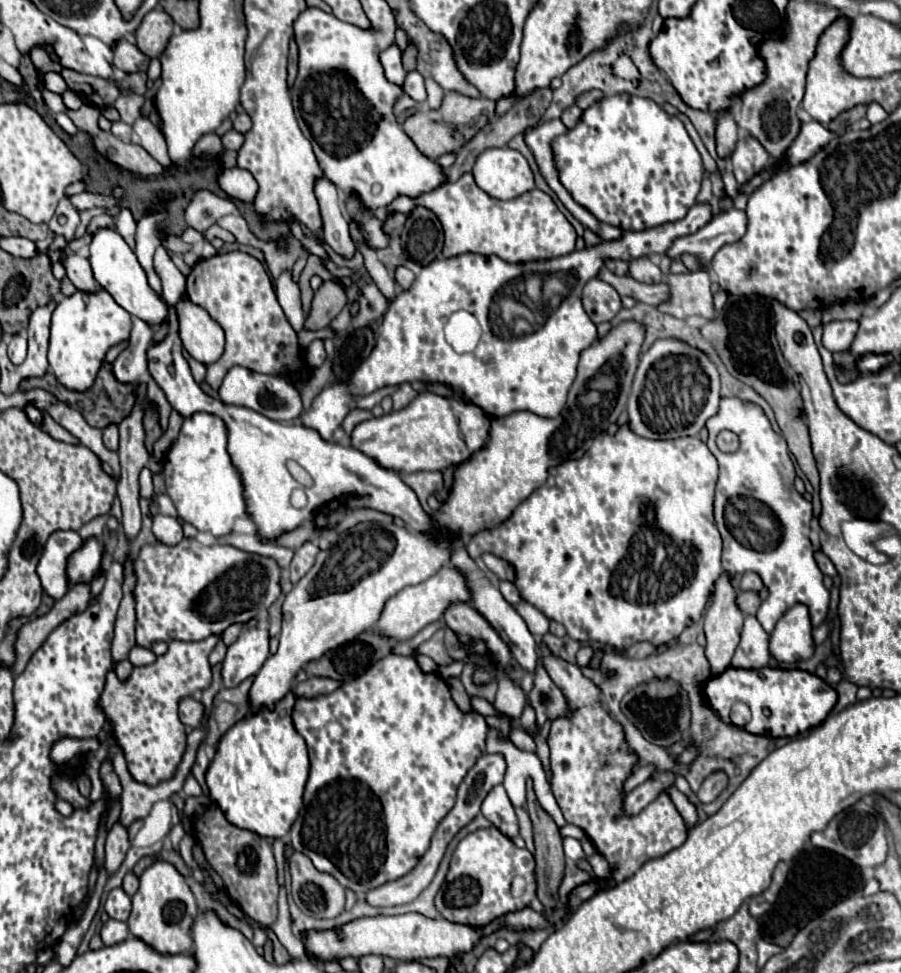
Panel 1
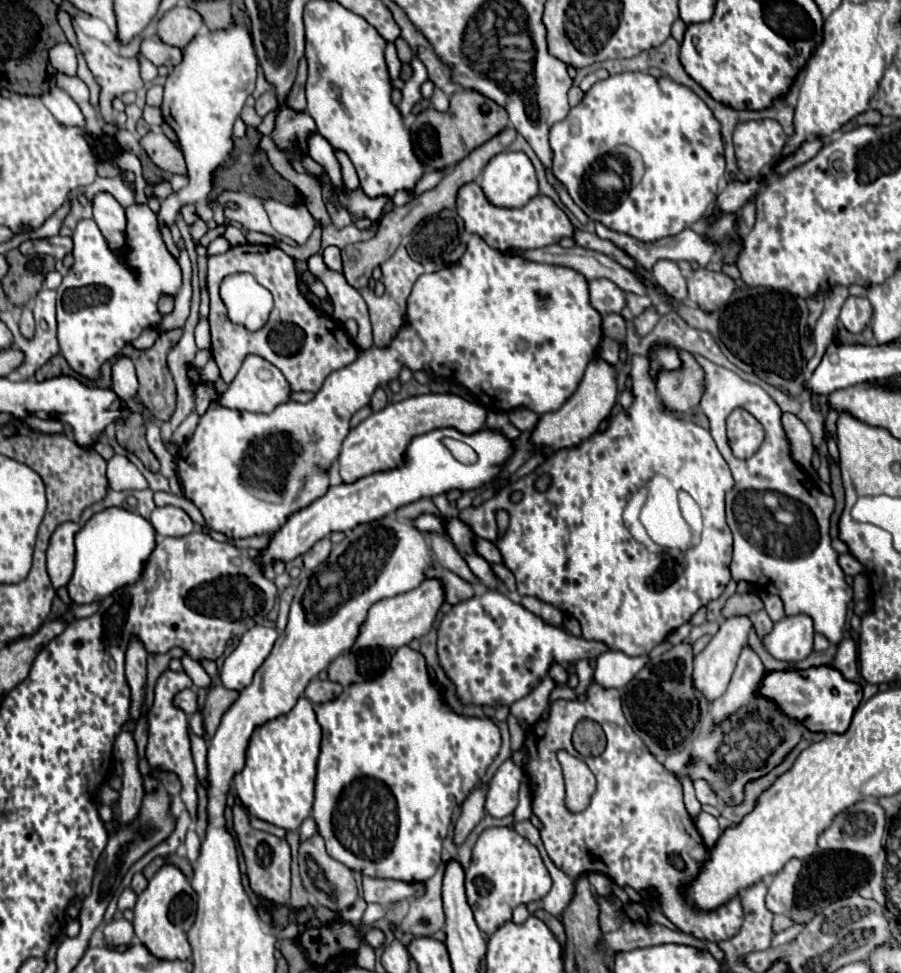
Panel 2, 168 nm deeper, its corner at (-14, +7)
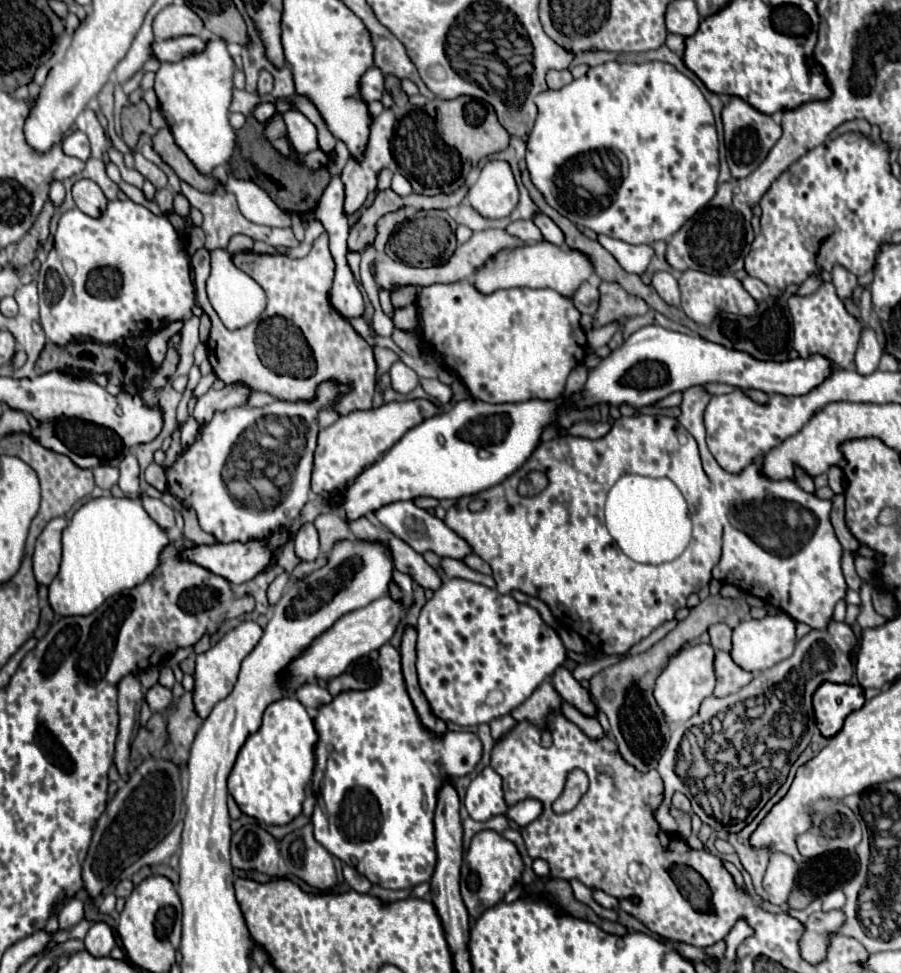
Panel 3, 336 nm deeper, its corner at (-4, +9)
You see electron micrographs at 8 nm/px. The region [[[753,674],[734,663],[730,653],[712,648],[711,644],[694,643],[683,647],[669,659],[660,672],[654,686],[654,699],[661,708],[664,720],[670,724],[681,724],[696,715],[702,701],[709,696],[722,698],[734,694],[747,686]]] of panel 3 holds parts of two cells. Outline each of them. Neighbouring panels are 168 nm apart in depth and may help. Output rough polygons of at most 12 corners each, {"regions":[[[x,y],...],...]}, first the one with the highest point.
{"regions":[[[694,643],[654,686],[664,720],[681,724],[713,696],[715,650]],[[715,651],[718,698],[738,692],[753,677],[730,653]]]}

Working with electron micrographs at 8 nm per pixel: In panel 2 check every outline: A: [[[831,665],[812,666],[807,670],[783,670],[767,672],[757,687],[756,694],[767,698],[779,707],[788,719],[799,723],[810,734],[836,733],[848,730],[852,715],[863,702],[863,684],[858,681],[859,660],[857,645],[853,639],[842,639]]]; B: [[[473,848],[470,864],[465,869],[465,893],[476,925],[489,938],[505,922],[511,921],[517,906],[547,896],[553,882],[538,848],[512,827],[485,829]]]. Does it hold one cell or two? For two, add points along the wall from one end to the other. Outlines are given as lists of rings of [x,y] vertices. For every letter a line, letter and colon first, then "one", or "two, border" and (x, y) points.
A: two, border (830, 665), (835, 667), (847, 679), (857, 681)
B: one

